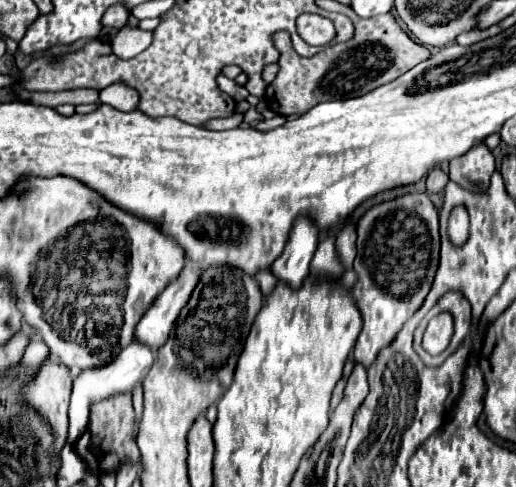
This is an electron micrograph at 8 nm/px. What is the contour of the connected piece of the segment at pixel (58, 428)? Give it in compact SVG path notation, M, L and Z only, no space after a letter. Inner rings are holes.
M45 360L39 376L23 386L23 396L31 406L35 406L51 426L54 442L51 456L58 456L67 444L69 418L67 406L71 396L71 372L63 364Z

